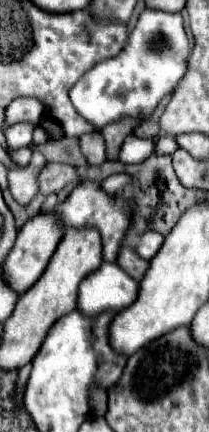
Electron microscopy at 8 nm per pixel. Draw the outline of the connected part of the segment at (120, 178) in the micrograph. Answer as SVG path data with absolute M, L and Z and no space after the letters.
M123 172L121 174L113 174L107 180L103 180L103 190L111 192L111 194L117 194L117 192L123 190L123 186L127 182L131 182L131 174L123 174Z

